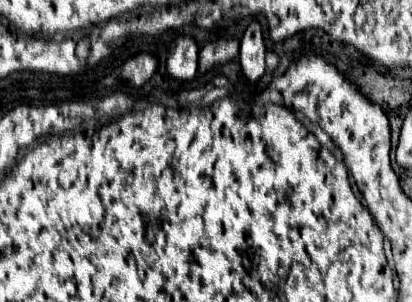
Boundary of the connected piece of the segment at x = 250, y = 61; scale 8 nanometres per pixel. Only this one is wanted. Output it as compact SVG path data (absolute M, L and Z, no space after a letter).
M252 22L240 42L240 66L244 76L250 82L258 82L264 74L264 38L262 38L262 28L258 22Z

